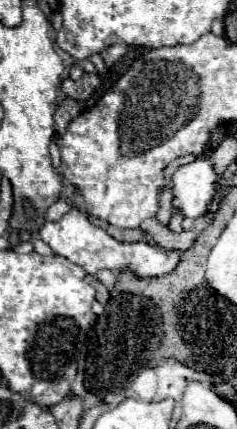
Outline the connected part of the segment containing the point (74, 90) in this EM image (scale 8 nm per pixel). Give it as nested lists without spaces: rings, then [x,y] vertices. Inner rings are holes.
[[[83,73],[83,77],[81,77],[79,81],[73,81],[71,77],[63,79],[61,91],[63,91],[67,97],[75,99],[75,101],[87,101],[87,99],[91,97],[91,93],[99,87],[99,83],[101,83],[101,81],[99,81],[97,73]]]

